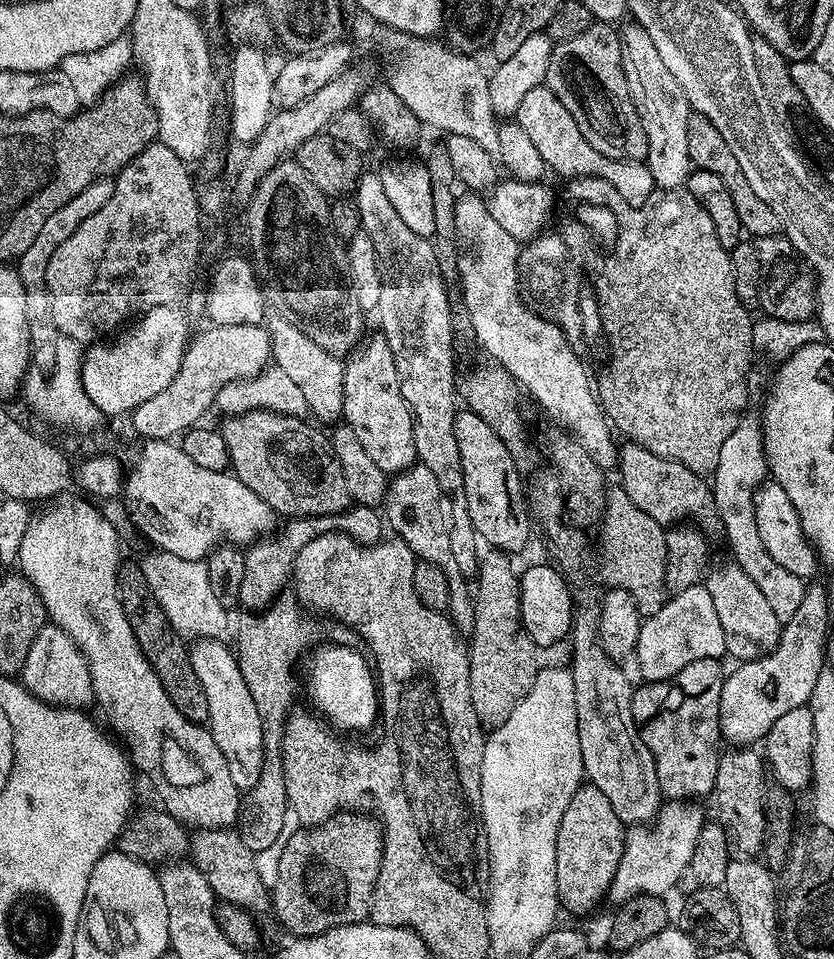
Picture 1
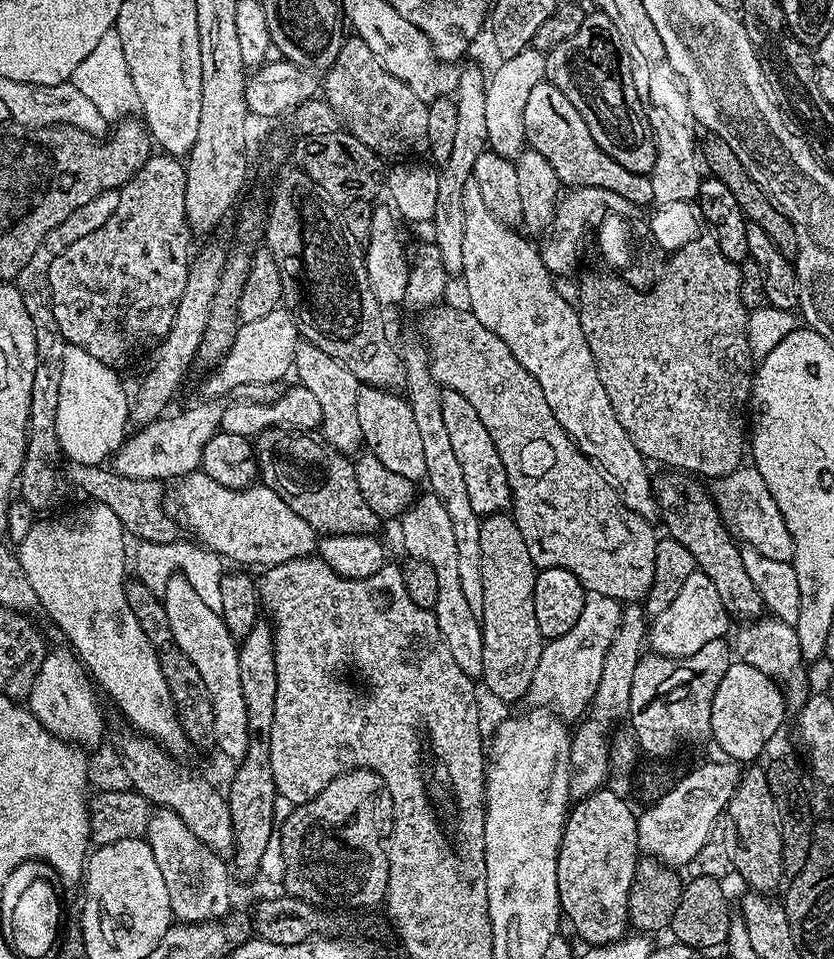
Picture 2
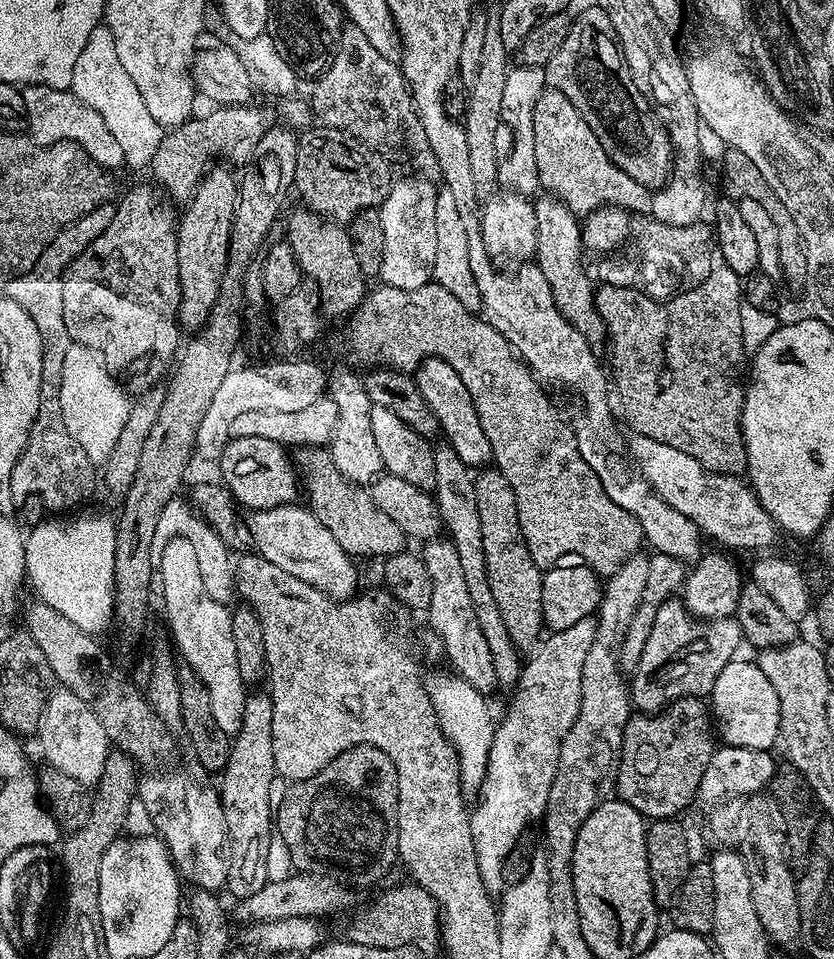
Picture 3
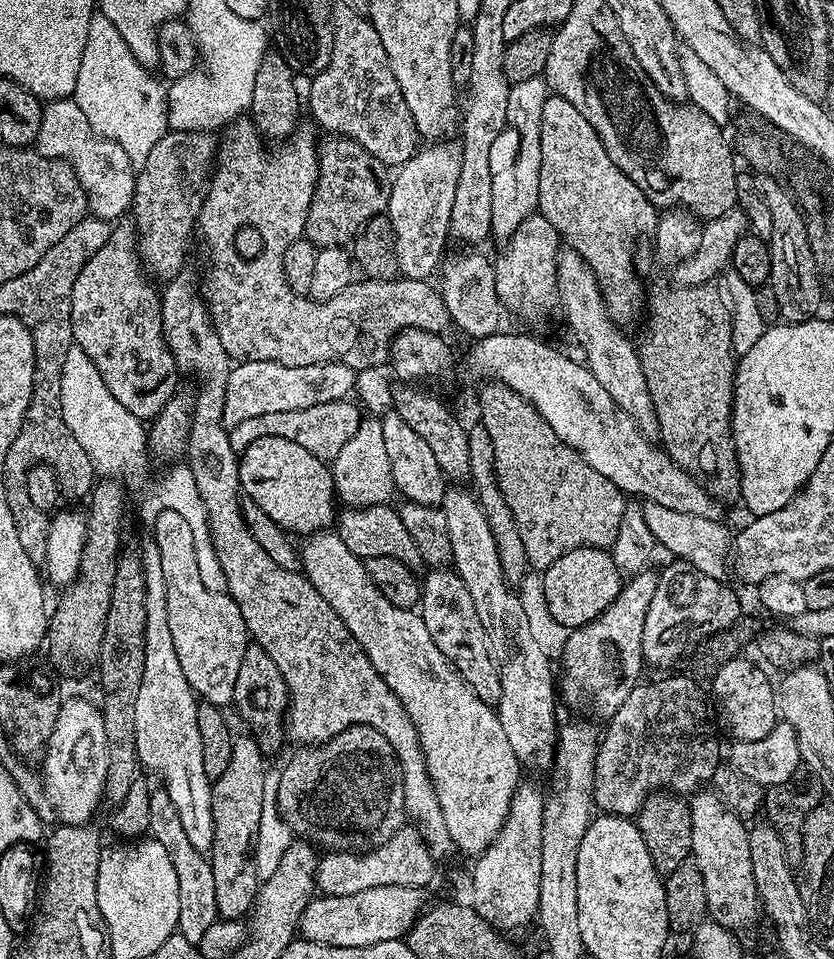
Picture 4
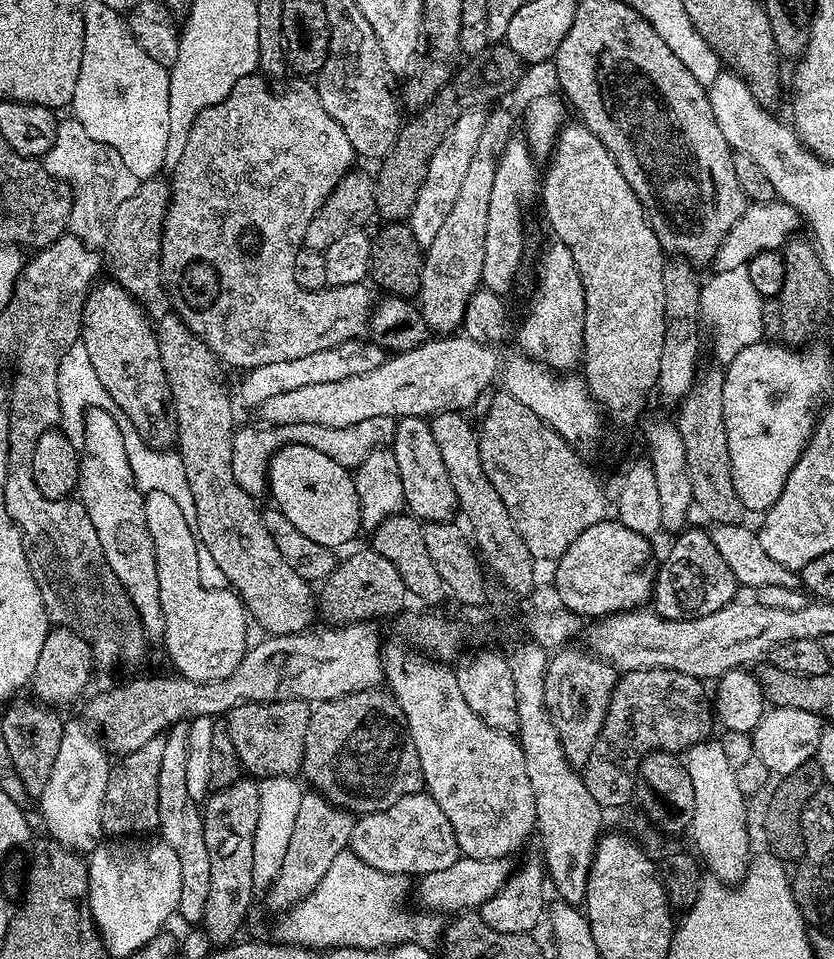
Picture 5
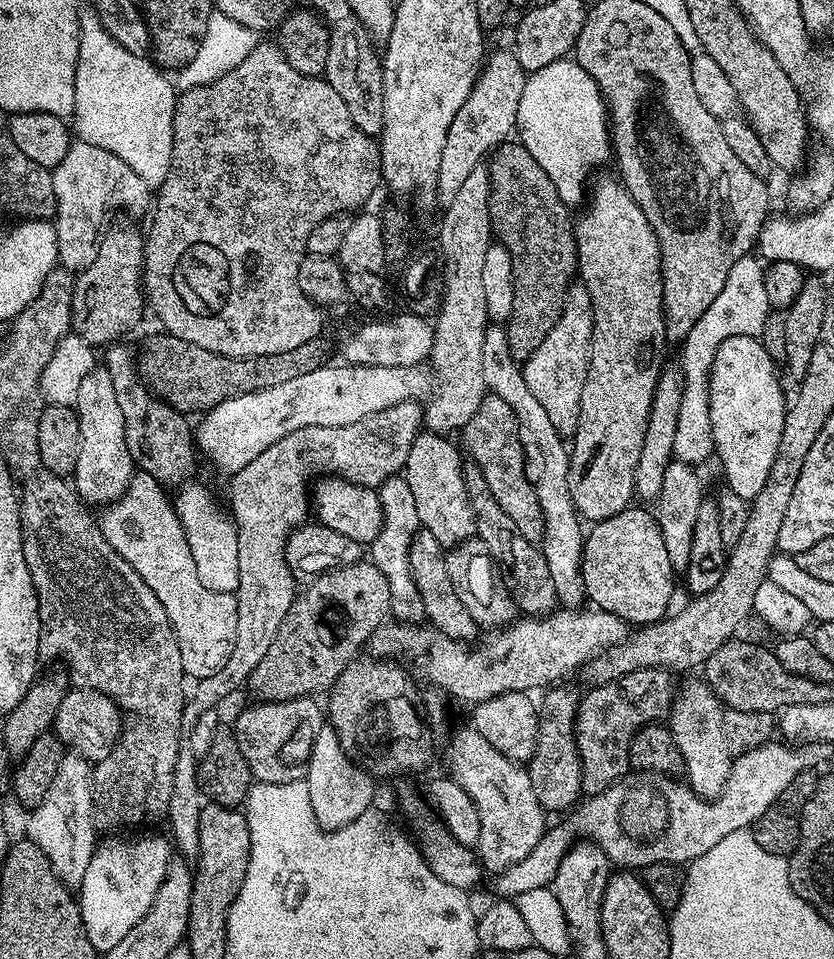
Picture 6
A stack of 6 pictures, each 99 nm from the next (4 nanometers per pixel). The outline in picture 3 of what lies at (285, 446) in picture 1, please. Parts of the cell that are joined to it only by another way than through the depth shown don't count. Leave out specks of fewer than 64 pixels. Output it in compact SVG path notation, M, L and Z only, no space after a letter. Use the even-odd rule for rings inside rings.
M324 446L297 448L294 452L294 467L302 481L302 492L308 495L307 507L334 534L338 546L346 550L349 556L380 556L387 558L405 551L406 537L402 526L391 520L386 513L374 506L374 498L367 487L352 484L334 466L332 453Z

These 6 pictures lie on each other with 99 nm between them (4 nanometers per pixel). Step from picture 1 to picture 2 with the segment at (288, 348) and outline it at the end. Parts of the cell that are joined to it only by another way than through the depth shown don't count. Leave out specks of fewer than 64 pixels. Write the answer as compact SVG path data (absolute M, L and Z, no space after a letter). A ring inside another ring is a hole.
M300 342L296 348L294 376L297 376L299 387L310 390L314 398L322 406L322 422L318 432L329 448L345 454L356 454L364 444L362 426L358 426L358 394L362 387L359 380L342 366L342 362L334 362L330 354L322 354L318 346Z

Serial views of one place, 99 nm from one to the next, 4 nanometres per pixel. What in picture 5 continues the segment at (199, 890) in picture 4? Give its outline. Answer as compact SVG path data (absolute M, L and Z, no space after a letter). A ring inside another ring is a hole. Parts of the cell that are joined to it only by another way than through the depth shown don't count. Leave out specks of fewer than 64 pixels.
M187 719L179 720L168 729L163 737L162 766L158 769L158 829L159 839L165 840L178 854L182 870L182 887L179 895L177 915L182 916L187 925L194 926L203 921L206 902L210 894L210 850L206 850L204 818L197 801L186 790L186 754L188 753Z

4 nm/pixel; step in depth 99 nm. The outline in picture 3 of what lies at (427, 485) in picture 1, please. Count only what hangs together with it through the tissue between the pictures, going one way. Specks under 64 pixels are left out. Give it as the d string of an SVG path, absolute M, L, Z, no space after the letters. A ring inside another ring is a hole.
M447 538L427 541L423 548L422 559L432 583L426 619L432 623L449 662L453 664L451 667L455 675L470 682L474 690L491 694L498 688L494 674L494 658L490 654L490 646L486 646L486 634L482 634L482 626L478 626L478 614L474 614L474 602L470 602L470 590L466 587L466 577L458 558L458 550L454 550L452 541Z

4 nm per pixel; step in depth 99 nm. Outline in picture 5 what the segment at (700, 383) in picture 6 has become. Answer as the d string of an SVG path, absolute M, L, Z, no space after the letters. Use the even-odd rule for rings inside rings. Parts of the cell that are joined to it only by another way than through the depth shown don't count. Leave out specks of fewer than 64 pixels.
M747 267L713 271L711 275L708 281L703 281L700 289L700 319L703 327L713 332L715 363L727 366L743 348L759 344L765 339L762 322L762 302L765 297L754 290L754 282L750 282Z

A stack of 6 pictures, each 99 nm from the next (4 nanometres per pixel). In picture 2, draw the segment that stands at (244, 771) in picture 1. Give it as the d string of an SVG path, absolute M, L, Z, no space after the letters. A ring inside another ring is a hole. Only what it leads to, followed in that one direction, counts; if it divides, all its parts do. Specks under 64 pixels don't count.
M170 576L163 583L162 599L166 618L170 618L170 630L174 630L174 642L178 642L182 654L194 662L198 674L202 674L206 682L206 690L210 690L210 702L214 702L216 748L232 762L239 762L244 759L250 737L246 726L246 702L242 699L242 678L238 674L238 641L223 624L219 612L210 610L202 598L194 594L194 588L184 576Z

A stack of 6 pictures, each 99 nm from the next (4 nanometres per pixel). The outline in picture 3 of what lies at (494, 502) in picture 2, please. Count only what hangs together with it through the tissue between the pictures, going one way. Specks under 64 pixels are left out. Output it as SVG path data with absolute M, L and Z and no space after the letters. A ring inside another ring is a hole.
M426 358L414 373L414 379L422 398L426 398L426 406L434 410L434 418L438 418L438 426L443 439L462 458L469 469L476 470L492 460L490 438L486 438L486 430L482 430L482 422L478 422L478 410L474 410L474 398L470 398L470 390L443 358ZM480 464L480 465L479 465ZM477 467L477 468L476 468Z

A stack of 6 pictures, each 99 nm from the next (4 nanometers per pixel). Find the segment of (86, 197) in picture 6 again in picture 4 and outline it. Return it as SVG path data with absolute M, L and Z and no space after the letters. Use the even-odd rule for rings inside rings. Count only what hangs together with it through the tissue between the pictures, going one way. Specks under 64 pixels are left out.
M75 99L49 100L44 104L42 126L38 130L34 151L48 160L65 160L76 171L78 182L84 187L84 193L88 195L88 210L91 215L102 217L104 214L116 214L120 218L131 209L137 175L134 165L130 162L130 158L126 158L126 150L122 150L118 142L107 140L105 136L100 136L93 130L90 122L86 122L86 114L78 110Z

